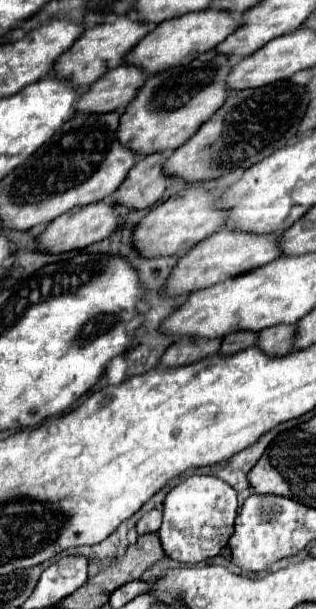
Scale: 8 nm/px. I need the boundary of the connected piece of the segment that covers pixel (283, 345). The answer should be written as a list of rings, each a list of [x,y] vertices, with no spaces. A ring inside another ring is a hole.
[[[276,325],[258,333],[258,349],[268,357],[284,357],[292,351],[294,325]]]

